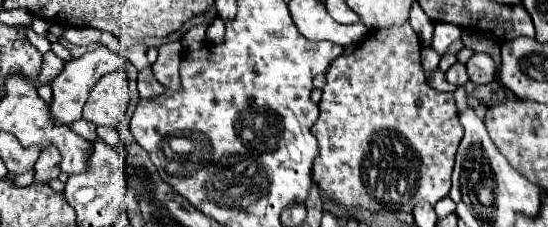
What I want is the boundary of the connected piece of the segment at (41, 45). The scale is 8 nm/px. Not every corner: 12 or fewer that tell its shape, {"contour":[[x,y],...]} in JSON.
{"contour":[[30,27],[26,28],[28,40],[42,54],[50,50],[50,42],[37,35]]}

